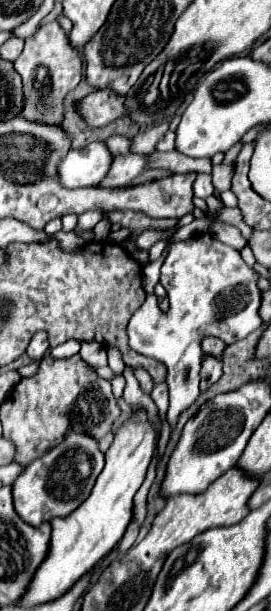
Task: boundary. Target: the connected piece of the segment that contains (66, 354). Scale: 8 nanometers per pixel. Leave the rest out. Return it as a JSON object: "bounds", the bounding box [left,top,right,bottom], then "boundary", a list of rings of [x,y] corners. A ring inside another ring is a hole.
{"bounds":[51,341,81,359],"boundary":[[[73,341],[63,343],[63,345],[55,347],[55,349],[51,349],[51,357],[53,357],[53,359],[69,359],[69,357],[73,357],[73,355],[79,353],[79,347],[81,347],[81,345],[77,345],[77,343],[73,343]]]}

